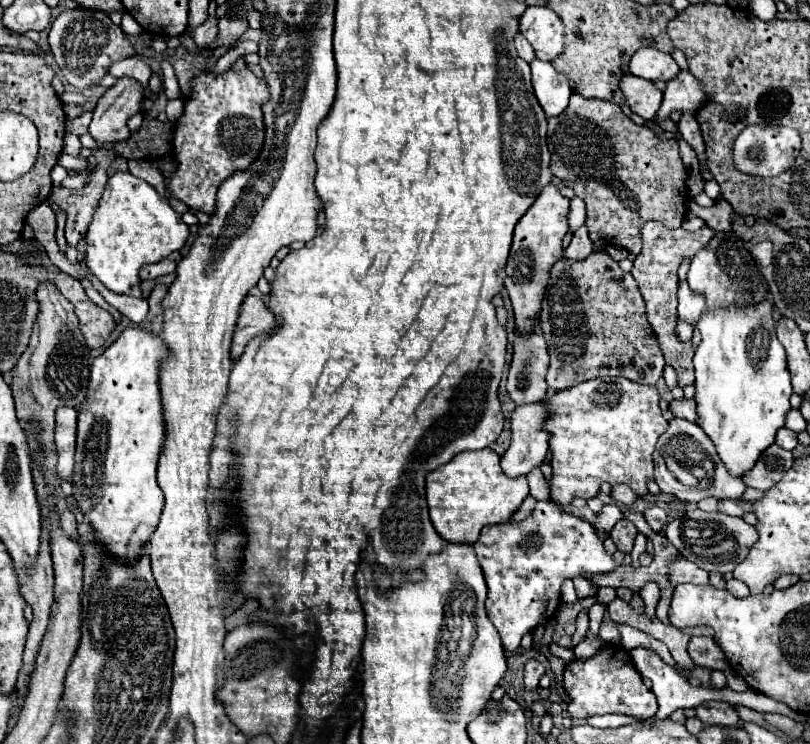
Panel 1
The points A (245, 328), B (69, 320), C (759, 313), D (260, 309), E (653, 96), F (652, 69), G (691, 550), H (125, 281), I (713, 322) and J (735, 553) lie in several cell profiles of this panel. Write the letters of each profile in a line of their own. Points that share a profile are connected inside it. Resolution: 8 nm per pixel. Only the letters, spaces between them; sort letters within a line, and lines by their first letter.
A D
B
C I
E
F
G J
H

